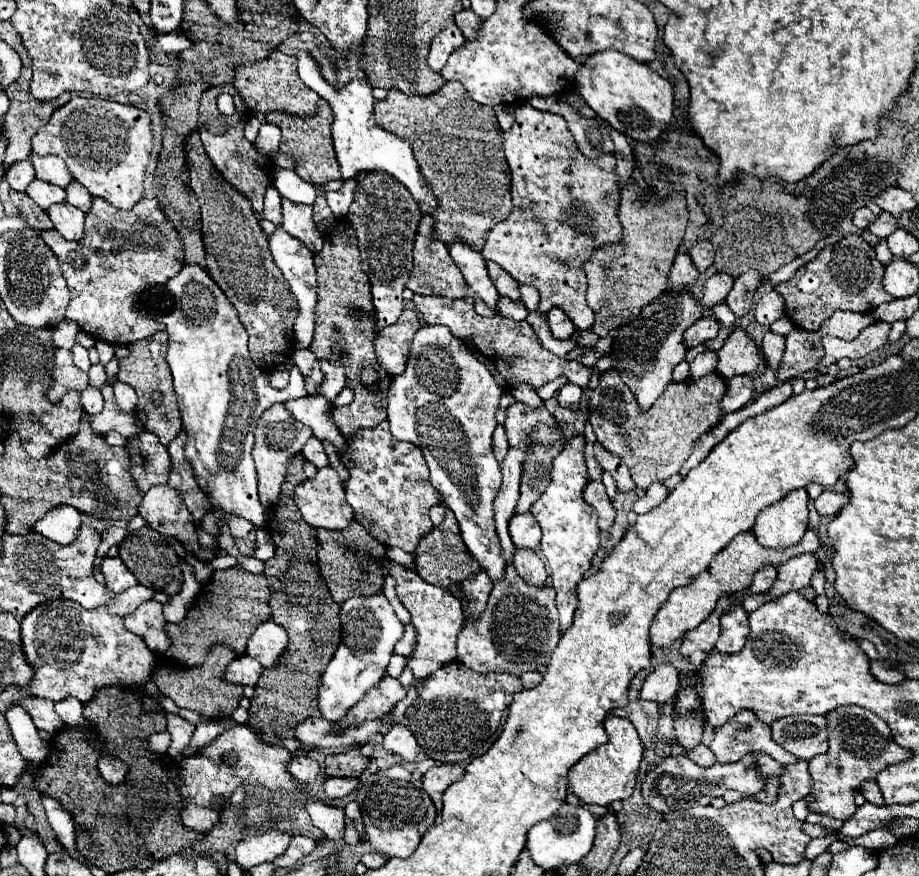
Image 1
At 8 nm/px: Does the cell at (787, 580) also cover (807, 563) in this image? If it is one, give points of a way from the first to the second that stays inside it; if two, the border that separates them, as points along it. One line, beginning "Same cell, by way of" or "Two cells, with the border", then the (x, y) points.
Same cell, by way of (792, 570)

